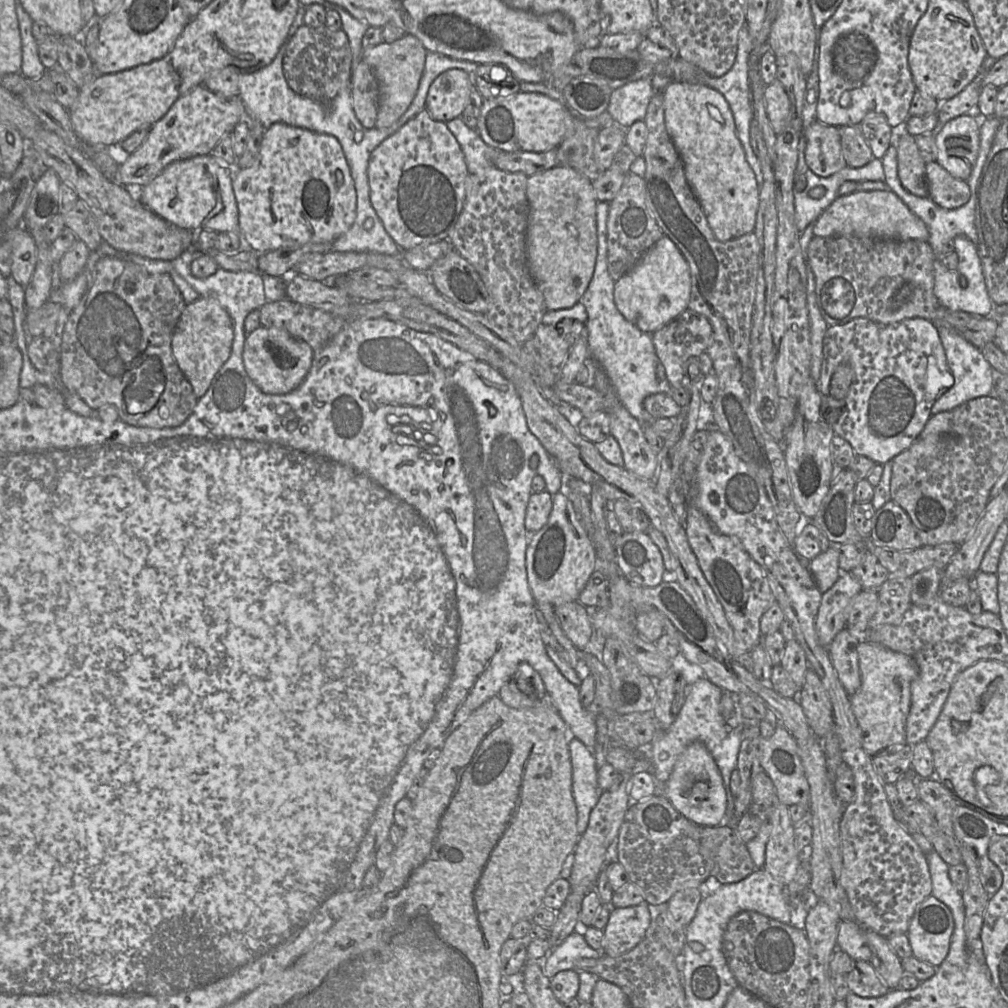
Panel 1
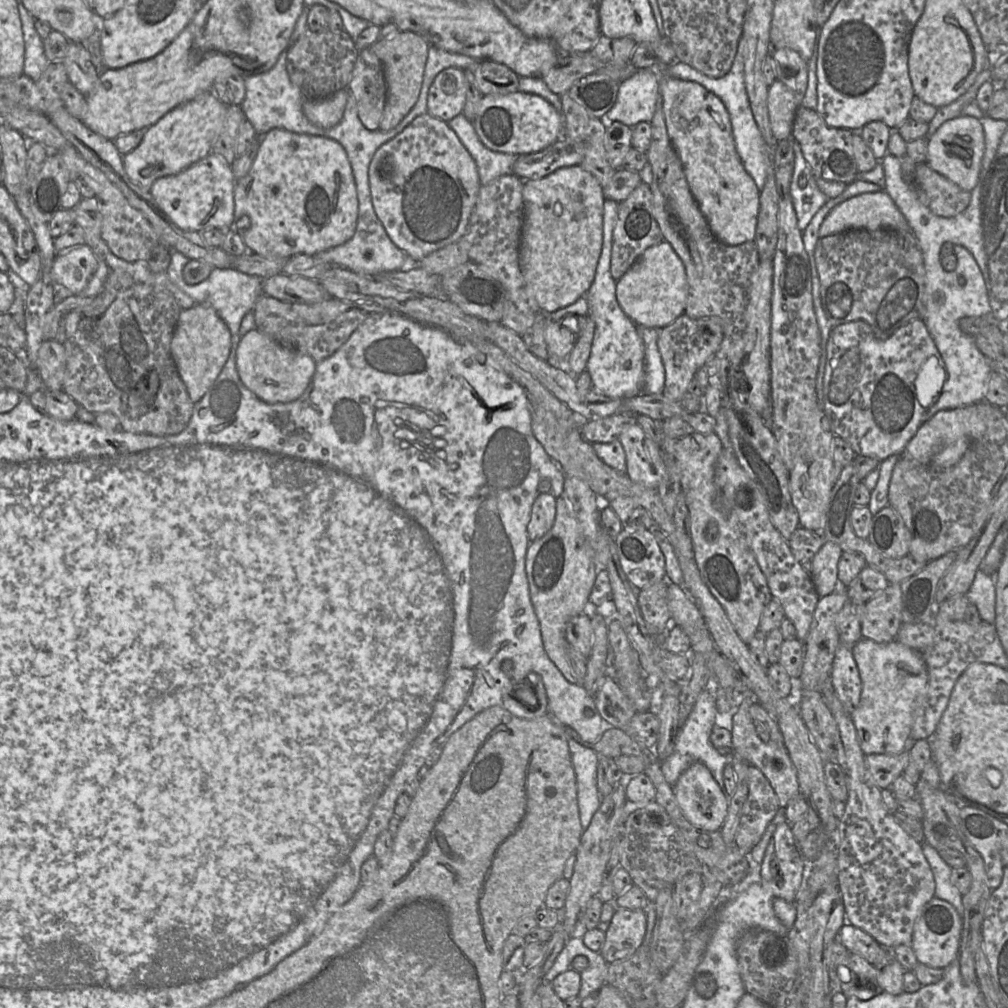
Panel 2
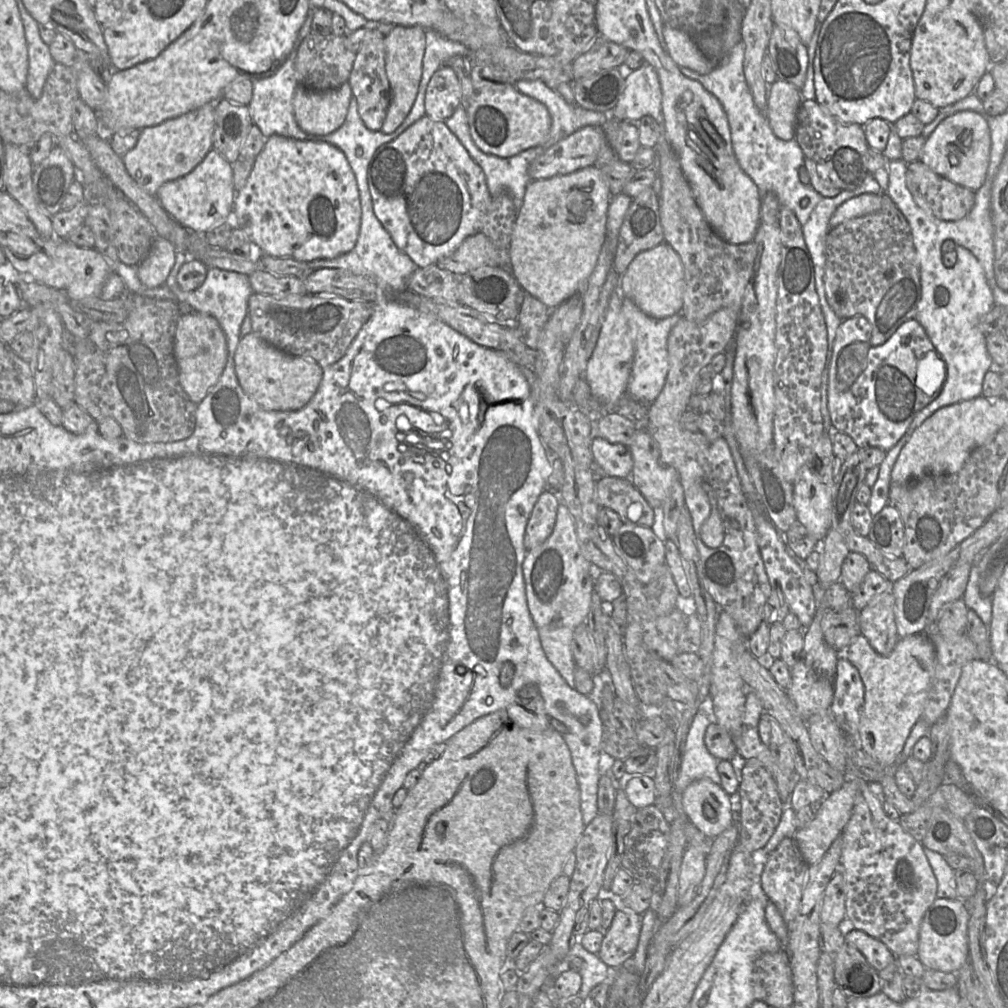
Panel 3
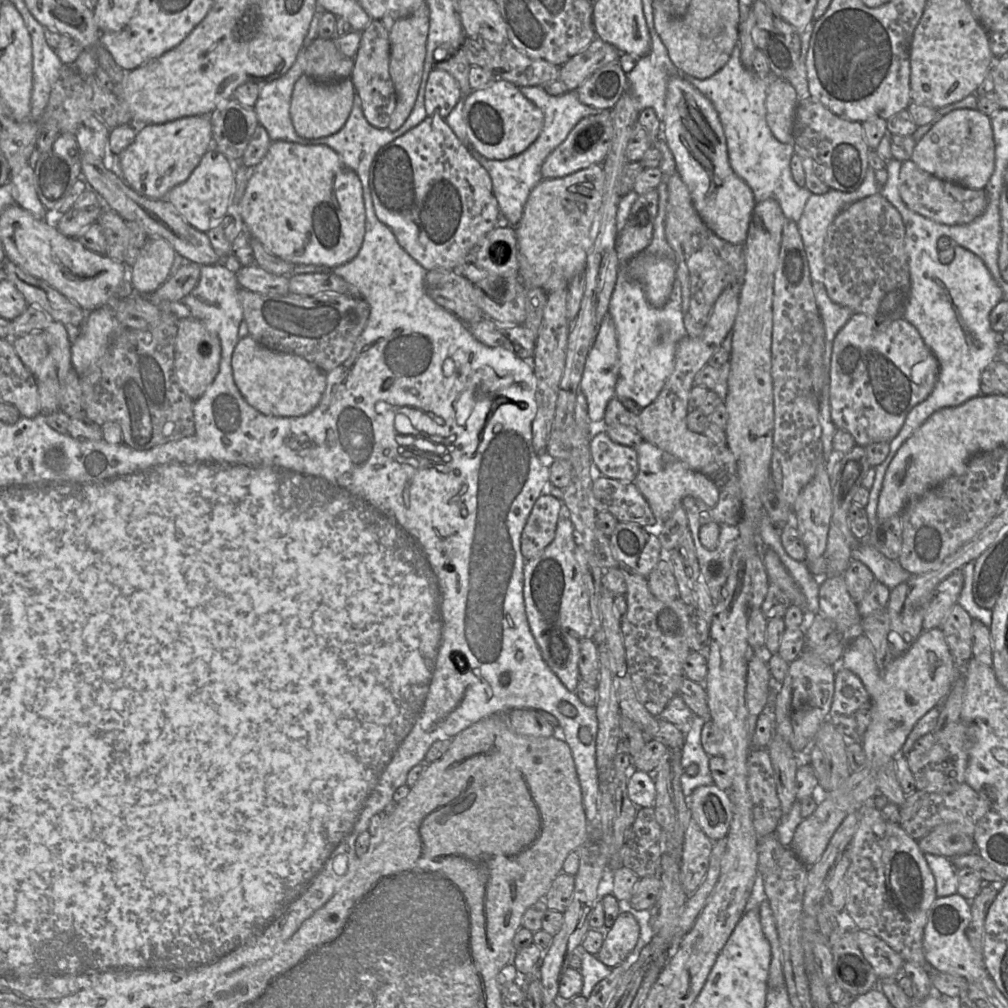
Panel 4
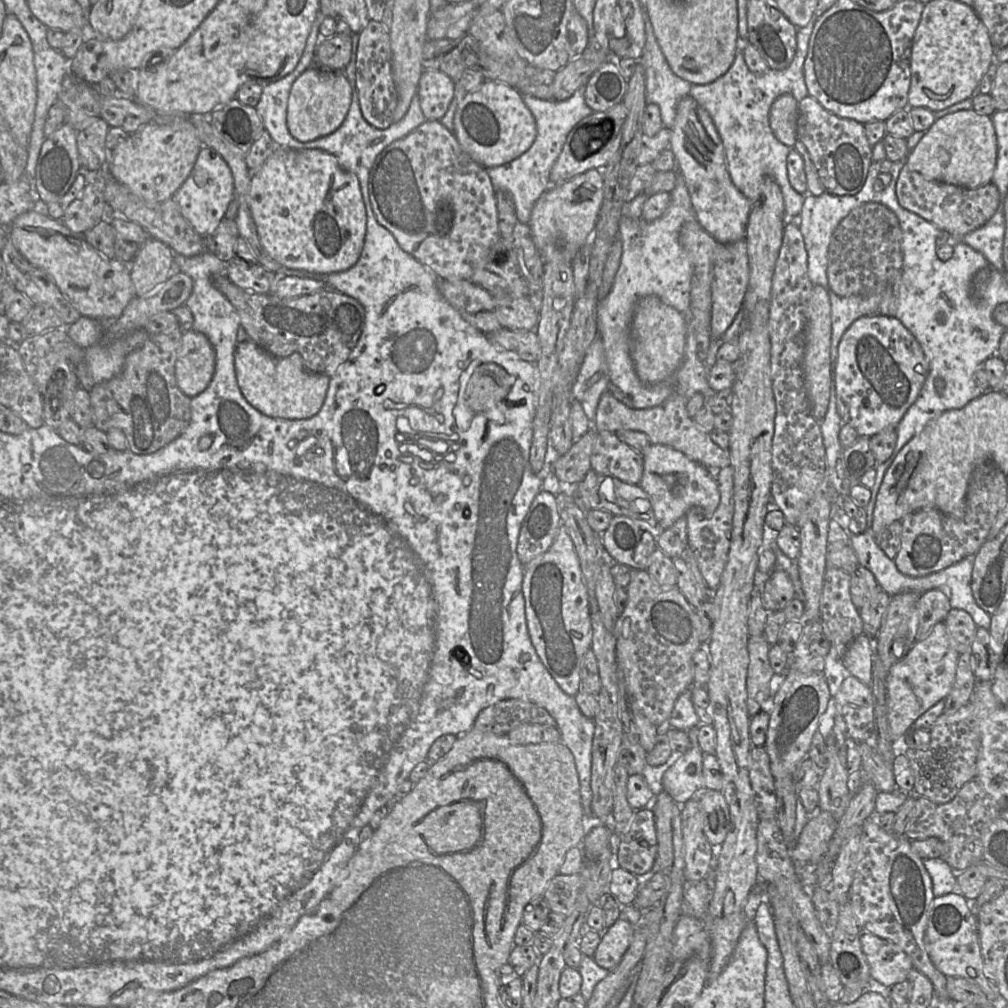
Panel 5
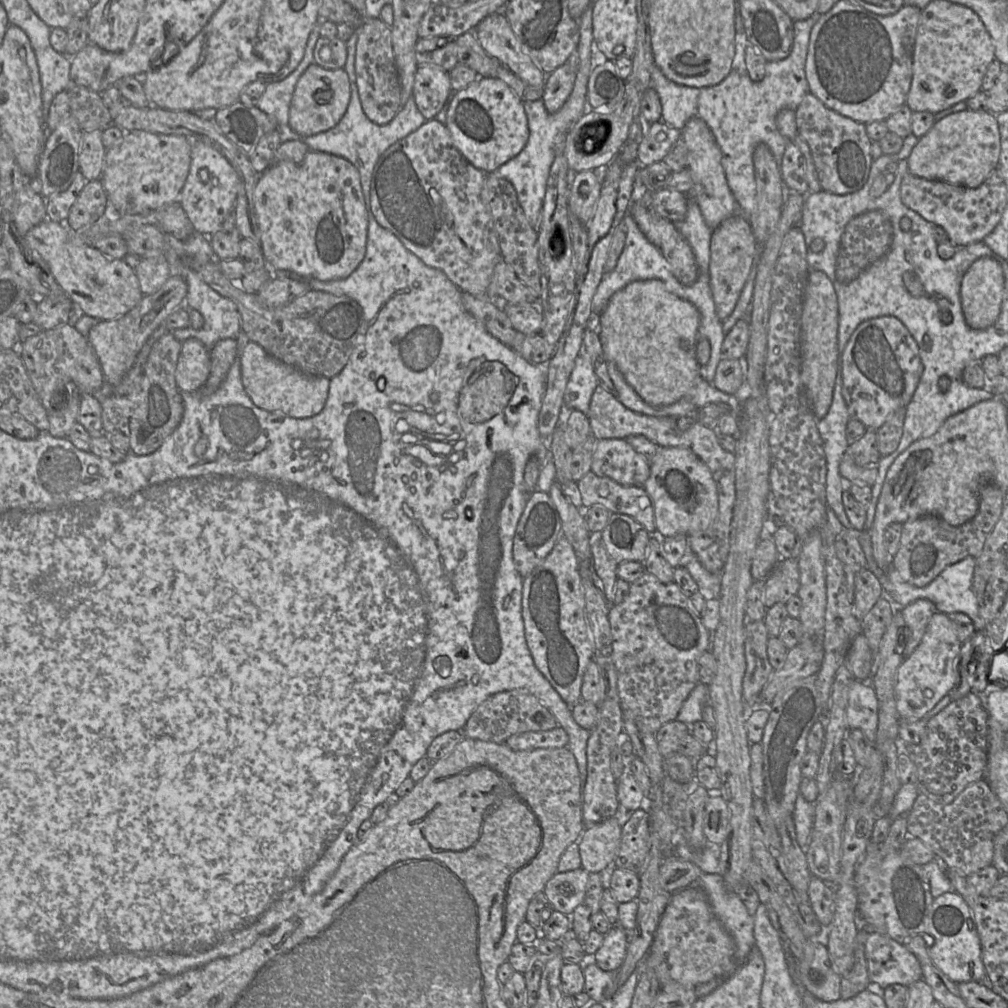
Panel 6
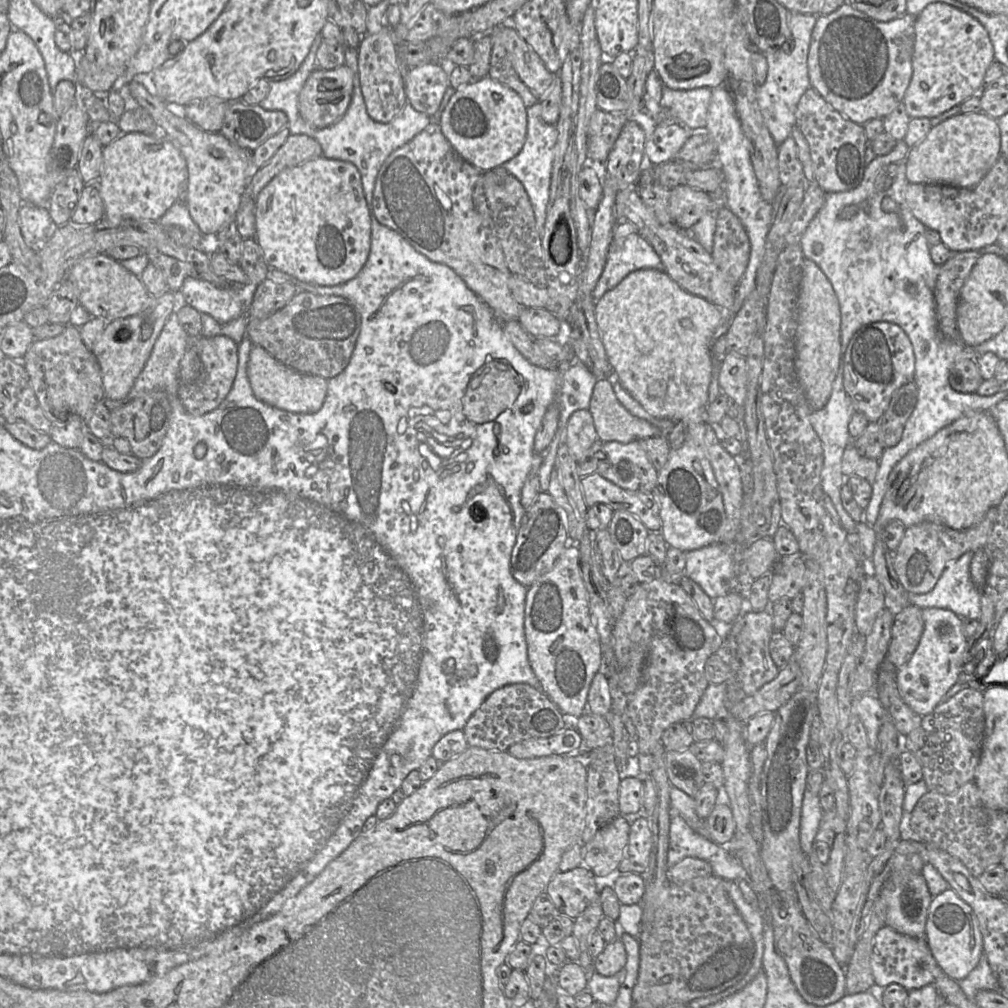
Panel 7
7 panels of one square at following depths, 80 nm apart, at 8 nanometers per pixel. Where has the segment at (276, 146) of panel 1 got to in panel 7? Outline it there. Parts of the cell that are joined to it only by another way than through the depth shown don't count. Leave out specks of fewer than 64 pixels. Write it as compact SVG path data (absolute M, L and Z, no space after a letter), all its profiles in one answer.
M322 155L281 171L256 197L255 239L270 268L302 282L336 286L356 277L371 247L371 218L357 167Z

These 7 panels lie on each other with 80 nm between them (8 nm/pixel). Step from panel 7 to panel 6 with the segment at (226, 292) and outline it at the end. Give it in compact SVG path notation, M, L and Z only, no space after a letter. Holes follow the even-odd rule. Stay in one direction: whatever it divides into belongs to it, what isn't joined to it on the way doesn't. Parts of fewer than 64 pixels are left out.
M180 261L180 267L173 270L173 275L181 276L188 286L187 295L184 305L188 308L190 319L190 327L176 329L173 334L176 339L183 342L189 338L195 338L201 341L205 347L210 350L218 341L231 338L237 340L238 334L241 331L241 316L236 304L230 299L220 295L207 285L187 264ZM202 318L204 318L204 325L202 326Z

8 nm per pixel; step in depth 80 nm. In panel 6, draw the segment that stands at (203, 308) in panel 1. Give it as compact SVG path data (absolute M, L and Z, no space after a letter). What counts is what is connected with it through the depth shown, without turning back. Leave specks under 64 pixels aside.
M189 338L181 343L175 371L176 384L180 391L196 392L204 386L210 374L209 350L195 338Z

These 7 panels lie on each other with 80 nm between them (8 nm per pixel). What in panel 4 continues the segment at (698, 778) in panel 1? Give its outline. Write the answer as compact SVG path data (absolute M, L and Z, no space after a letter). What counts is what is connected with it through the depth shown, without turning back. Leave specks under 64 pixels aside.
M716 785L697 787L686 798L691 817L713 842L727 836L732 821L732 804L727 791Z

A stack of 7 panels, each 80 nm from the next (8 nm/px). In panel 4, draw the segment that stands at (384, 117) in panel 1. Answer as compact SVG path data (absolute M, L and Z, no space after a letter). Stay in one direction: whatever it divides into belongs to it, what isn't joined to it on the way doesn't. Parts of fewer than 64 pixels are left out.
M425 2L411 15L395 19L395 23L389 33L389 73L396 91L396 106L388 125L388 130L390 131L396 131L404 124L414 107L418 95L426 54L429 8Z

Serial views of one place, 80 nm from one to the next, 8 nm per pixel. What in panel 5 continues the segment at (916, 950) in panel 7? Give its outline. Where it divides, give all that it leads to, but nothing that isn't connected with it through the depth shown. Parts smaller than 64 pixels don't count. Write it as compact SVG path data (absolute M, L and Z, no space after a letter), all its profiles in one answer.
M862 932L859 940L869 965L870 979L887 988L907 979L913 964L901 947L869 932Z

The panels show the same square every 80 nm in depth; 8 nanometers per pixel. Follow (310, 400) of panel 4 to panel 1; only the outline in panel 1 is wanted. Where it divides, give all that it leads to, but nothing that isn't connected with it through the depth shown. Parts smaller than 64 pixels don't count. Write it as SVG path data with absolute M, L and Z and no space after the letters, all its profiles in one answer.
M259 326L246 336L243 347L245 371L265 394L284 395L300 386L313 363L313 349L304 341L275 327Z

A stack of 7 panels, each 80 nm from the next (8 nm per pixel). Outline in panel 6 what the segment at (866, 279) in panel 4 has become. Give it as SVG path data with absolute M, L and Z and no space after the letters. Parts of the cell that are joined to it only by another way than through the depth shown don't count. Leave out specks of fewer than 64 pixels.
M873 210L854 217L846 225L841 238L835 266L837 281L847 284L855 280L889 251L892 241L892 224L884 213Z

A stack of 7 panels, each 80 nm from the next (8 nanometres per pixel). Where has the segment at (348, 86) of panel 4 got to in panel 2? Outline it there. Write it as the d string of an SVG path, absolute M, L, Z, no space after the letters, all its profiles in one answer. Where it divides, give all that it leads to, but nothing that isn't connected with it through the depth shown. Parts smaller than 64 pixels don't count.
M341 89L322 99L304 99L302 110L307 119L322 128L337 125L344 114L349 89Z

